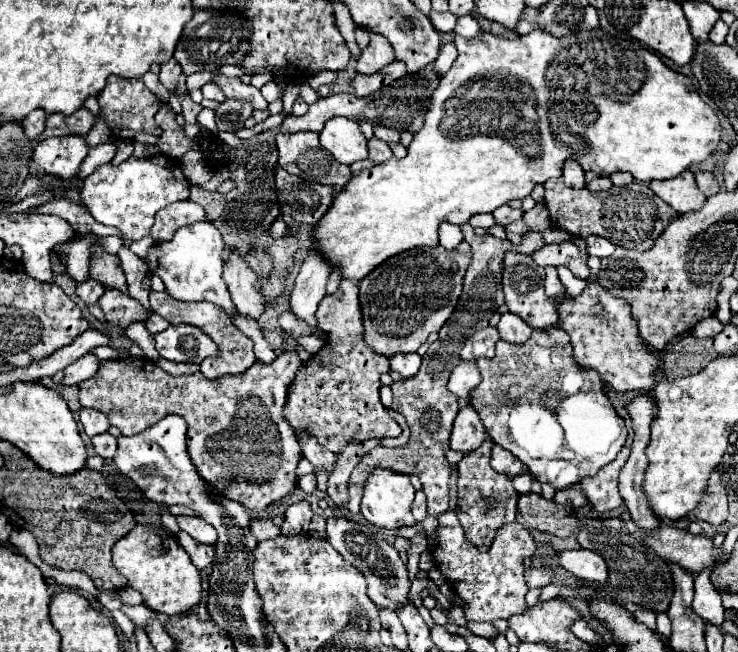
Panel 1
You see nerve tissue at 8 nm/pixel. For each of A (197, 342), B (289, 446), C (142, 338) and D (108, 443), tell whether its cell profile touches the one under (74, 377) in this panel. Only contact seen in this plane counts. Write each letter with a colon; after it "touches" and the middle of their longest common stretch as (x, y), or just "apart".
A: apart
B: touches (91, 377)
C: apart
D: apart

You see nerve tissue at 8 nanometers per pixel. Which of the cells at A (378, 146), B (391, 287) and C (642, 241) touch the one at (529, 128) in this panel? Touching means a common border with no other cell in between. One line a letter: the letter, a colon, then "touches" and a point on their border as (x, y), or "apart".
A: touches (383, 163)
B: touches (395, 254)
C: touches (551, 178)

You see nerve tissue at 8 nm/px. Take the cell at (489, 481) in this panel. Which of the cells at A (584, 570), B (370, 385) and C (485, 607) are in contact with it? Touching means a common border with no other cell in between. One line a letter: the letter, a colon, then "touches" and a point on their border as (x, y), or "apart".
A: apart
B: apart
C: touches (463, 531)

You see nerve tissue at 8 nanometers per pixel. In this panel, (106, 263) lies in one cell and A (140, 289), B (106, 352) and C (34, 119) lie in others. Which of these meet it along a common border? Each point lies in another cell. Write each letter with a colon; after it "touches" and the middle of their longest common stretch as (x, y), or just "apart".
A: touches (123, 271)
B: apart
C: apart

